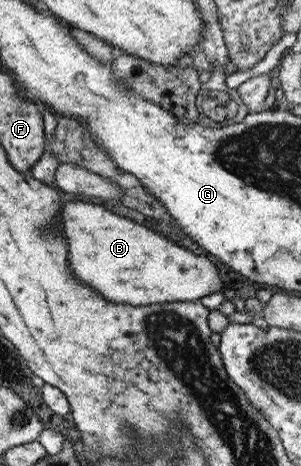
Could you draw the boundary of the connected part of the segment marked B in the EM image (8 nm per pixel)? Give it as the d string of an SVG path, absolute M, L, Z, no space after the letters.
M69 202L59 210L60 218L54 223L54 230L62 230L67 241L67 263L71 264L73 274L93 286L111 302L125 304L155 304L163 302L199 302L214 293L221 292L223 280L215 263L205 256L195 254L183 246L177 246L175 241L161 236L161 230L150 230L129 218L118 216L105 209L105 206L94 203Z

